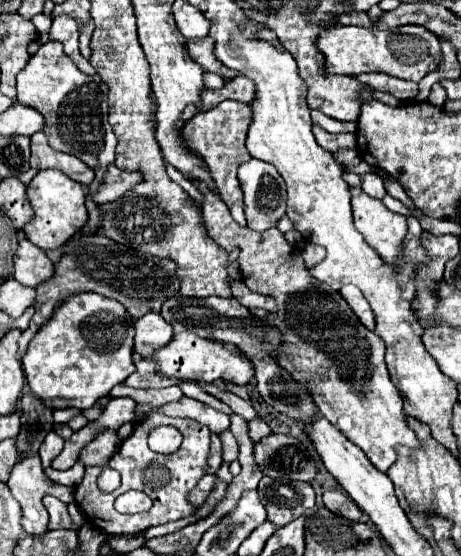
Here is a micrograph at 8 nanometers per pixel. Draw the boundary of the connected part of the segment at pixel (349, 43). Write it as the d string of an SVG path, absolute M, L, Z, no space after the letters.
M401 25L395 29L369 29L369 27L341 27L319 35L319 51L325 55L327 73L359 75L359 73L385 73L397 79L419 83L429 71L435 71L441 61L439 37L421 25Z

